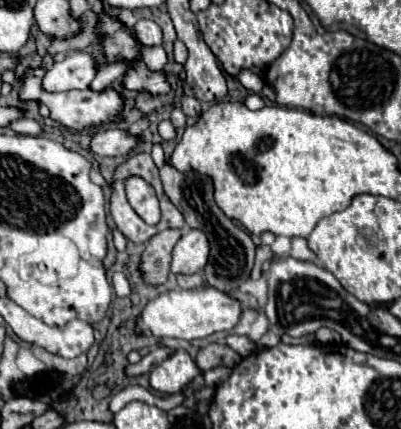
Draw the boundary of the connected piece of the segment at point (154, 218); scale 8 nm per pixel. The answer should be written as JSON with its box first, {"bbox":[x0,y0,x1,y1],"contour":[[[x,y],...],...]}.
{"bbox":[124,176,160,224],"contour":[[[130,176],[124,180],[126,196],[134,212],[146,222],[146,224],[158,224],[160,222],[160,206],[154,188],[138,176]]]}

